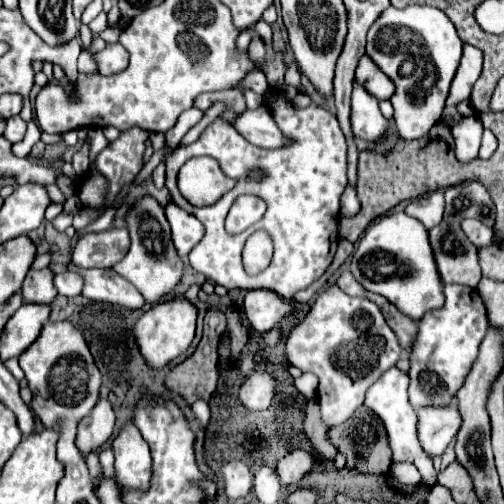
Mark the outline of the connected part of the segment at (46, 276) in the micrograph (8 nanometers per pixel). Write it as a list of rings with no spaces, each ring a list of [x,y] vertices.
[[[50,268],[30,270],[22,284],[22,298],[26,304],[50,304],[56,296],[56,288],[52,284],[54,274]]]

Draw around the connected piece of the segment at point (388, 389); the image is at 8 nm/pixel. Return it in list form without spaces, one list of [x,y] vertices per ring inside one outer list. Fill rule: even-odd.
[[[392,366],[388,372],[384,372],[384,376],[380,376],[380,380],[376,380],[372,384],[372,388],[366,392],[366,400],[364,406],[368,410],[372,410],[384,424],[386,434],[388,434],[388,444],[392,450],[392,464],[396,462],[412,462],[422,476],[434,476],[434,464],[432,460],[428,460],[428,456],[424,456],[424,450],[420,448],[418,440],[416,440],[416,412],[408,402],[408,374],[400,372],[396,366]]]

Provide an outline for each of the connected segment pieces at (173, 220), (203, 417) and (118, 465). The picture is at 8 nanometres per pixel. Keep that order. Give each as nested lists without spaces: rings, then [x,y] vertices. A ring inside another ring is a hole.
[[[168,202],[166,206],[166,218],[172,226],[172,242],[176,246],[178,256],[188,256],[188,252],[200,242],[204,236],[202,224],[182,208],[178,208],[174,202]]]
[[[204,400],[194,402],[194,404],[192,404],[192,412],[194,412],[196,420],[200,422],[200,426],[206,430],[206,426],[208,426],[208,422],[210,422],[210,410],[208,410],[208,402],[204,402]]]
[[[126,424],[124,430],[112,442],[116,456],[114,472],[124,490],[142,490],[150,488],[152,476],[152,458],[146,440],[140,436],[140,430],[134,424]]]

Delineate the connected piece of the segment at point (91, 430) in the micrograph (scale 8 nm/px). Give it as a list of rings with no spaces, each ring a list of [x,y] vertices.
[[[100,398],[92,412],[80,420],[76,446],[82,454],[98,450],[112,434],[114,428],[114,410],[106,398]]]

